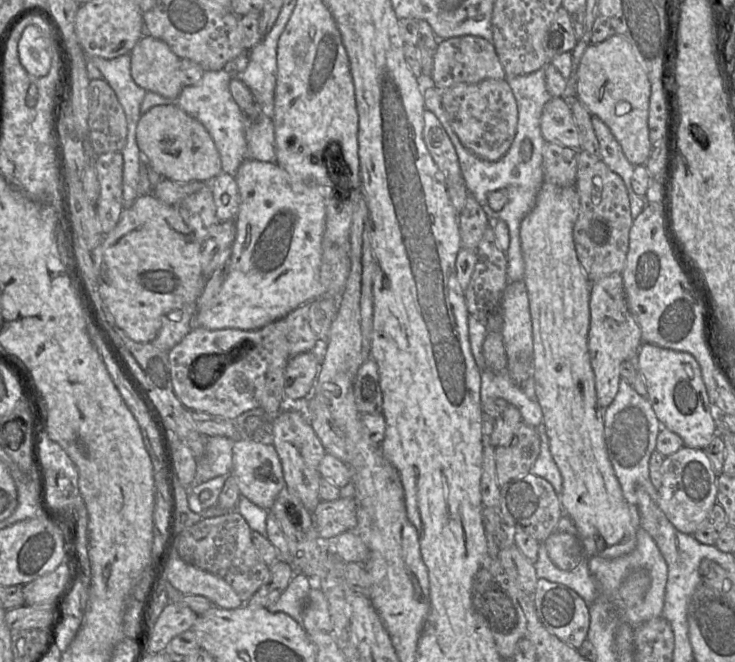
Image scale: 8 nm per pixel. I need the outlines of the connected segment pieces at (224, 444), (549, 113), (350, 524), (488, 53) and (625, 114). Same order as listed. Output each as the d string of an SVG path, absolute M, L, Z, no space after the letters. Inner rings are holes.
M224 436L205 438L205 454L196 459L196 473L191 487L222 475L229 475L232 467L234 441Z
M552 97L545 104L540 129L546 142L580 150L579 133L569 102L562 97Z
M354 498L320 501L312 513L315 530L320 539L332 543L340 534L357 526Z
M460 36L440 40L433 59L432 83L438 91L456 84L475 84L486 79L505 80L504 69L494 45L481 37Z
M621 36L589 45L576 71L576 98L610 130L629 163L645 165L653 146L649 140L648 111L651 84L631 44Z

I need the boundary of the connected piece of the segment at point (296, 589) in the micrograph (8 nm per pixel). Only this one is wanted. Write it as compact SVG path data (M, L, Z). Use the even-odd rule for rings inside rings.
M296 572L286 590L267 610L283 612L300 623L312 586L315 584L309 577Z

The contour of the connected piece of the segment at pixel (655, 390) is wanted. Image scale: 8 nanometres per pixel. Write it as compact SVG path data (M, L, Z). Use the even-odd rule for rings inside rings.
M642 343L637 353L638 367L643 375L648 400L658 420L678 434L684 446L704 449L717 433L711 414L709 397L696 359L687 352Z

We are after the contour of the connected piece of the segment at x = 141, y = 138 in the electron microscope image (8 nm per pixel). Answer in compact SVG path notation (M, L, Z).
M175 105L154 106L142 114L136 141L150 169L164 178L176 182L209 182L222 172L219 153L207 129Z

